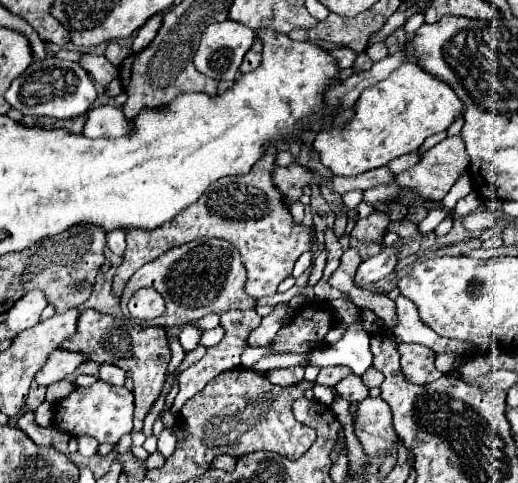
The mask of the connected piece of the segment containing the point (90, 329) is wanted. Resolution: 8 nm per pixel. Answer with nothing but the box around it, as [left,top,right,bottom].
[63,309,171,453]

